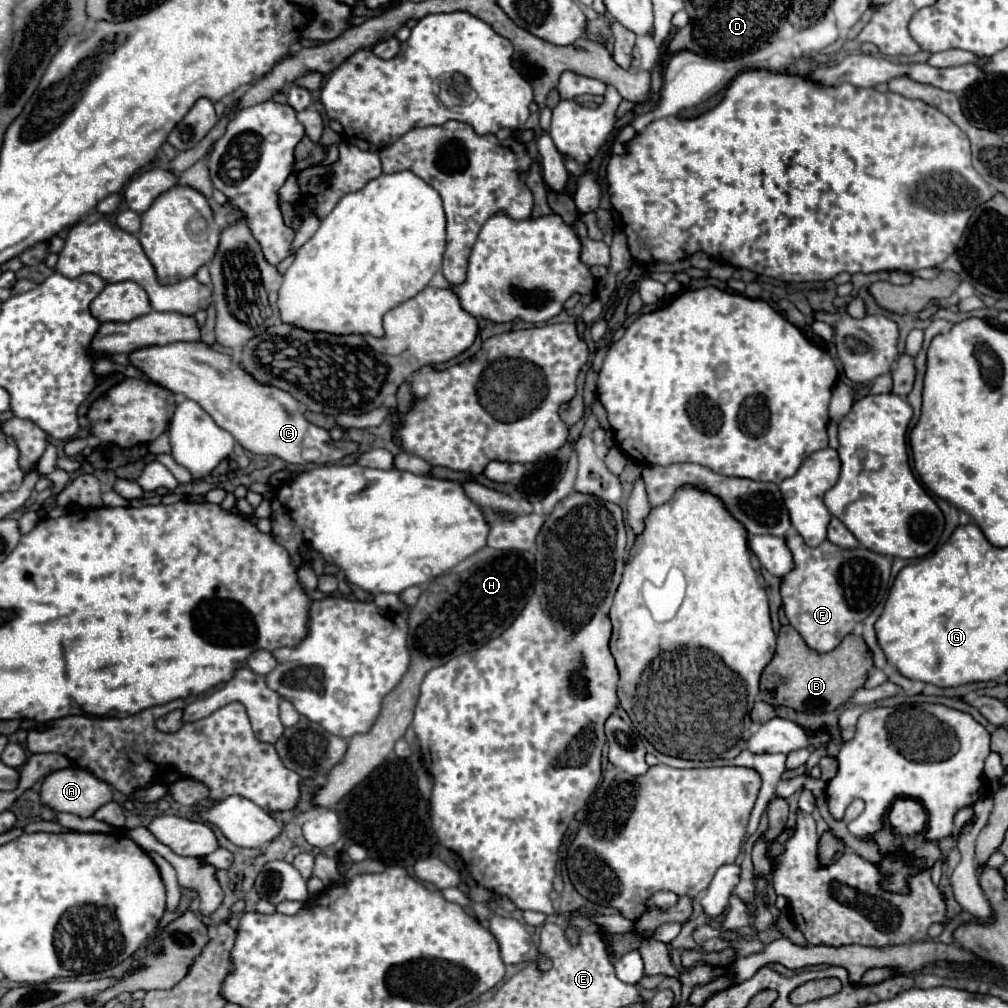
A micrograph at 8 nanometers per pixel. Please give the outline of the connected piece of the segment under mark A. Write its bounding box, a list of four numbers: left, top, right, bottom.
[40,766,112,816]

